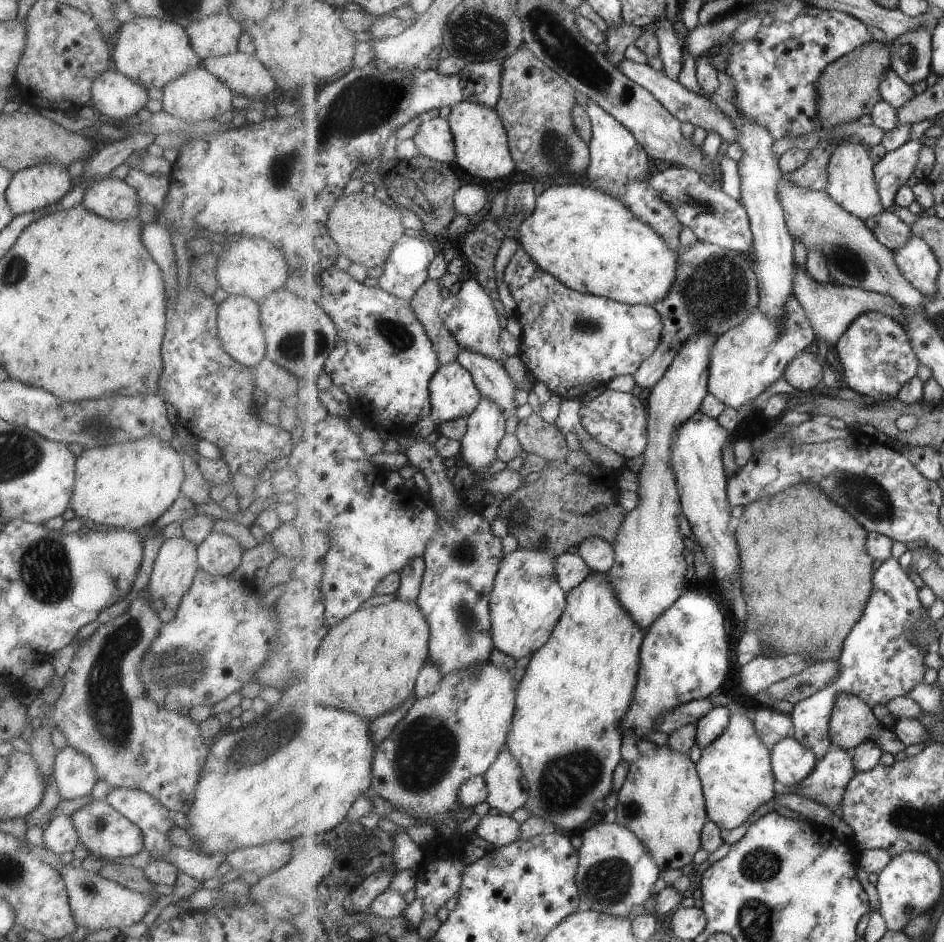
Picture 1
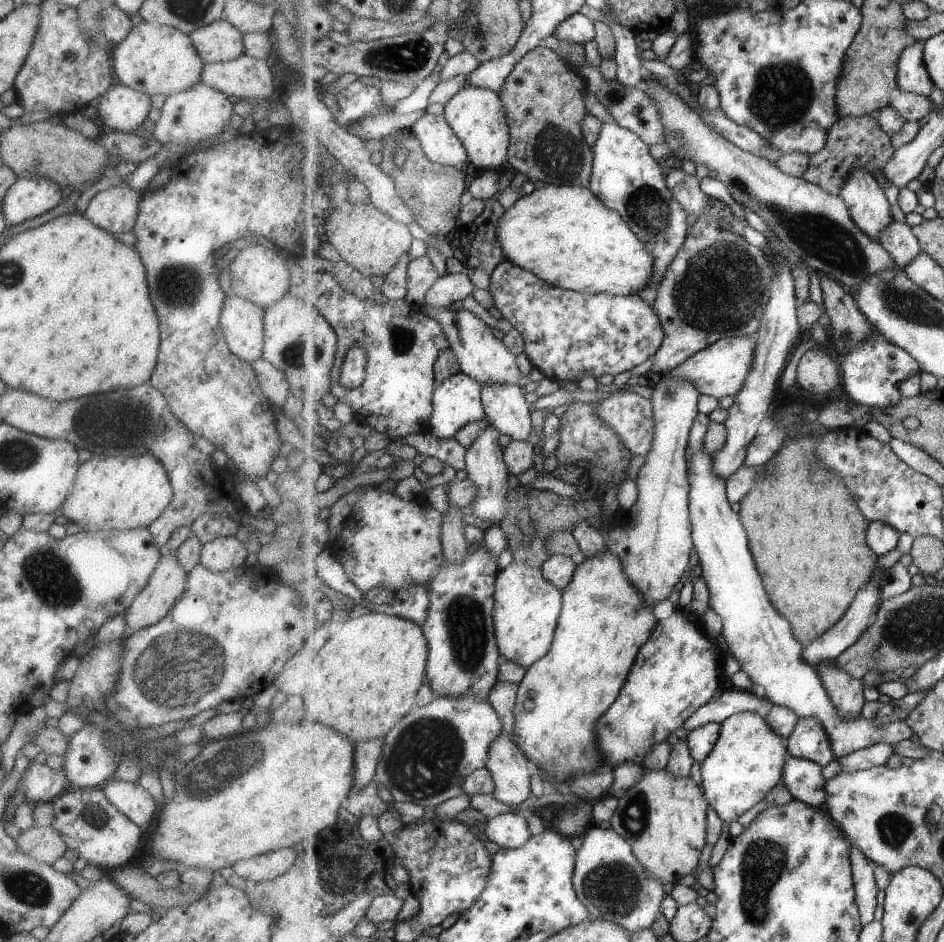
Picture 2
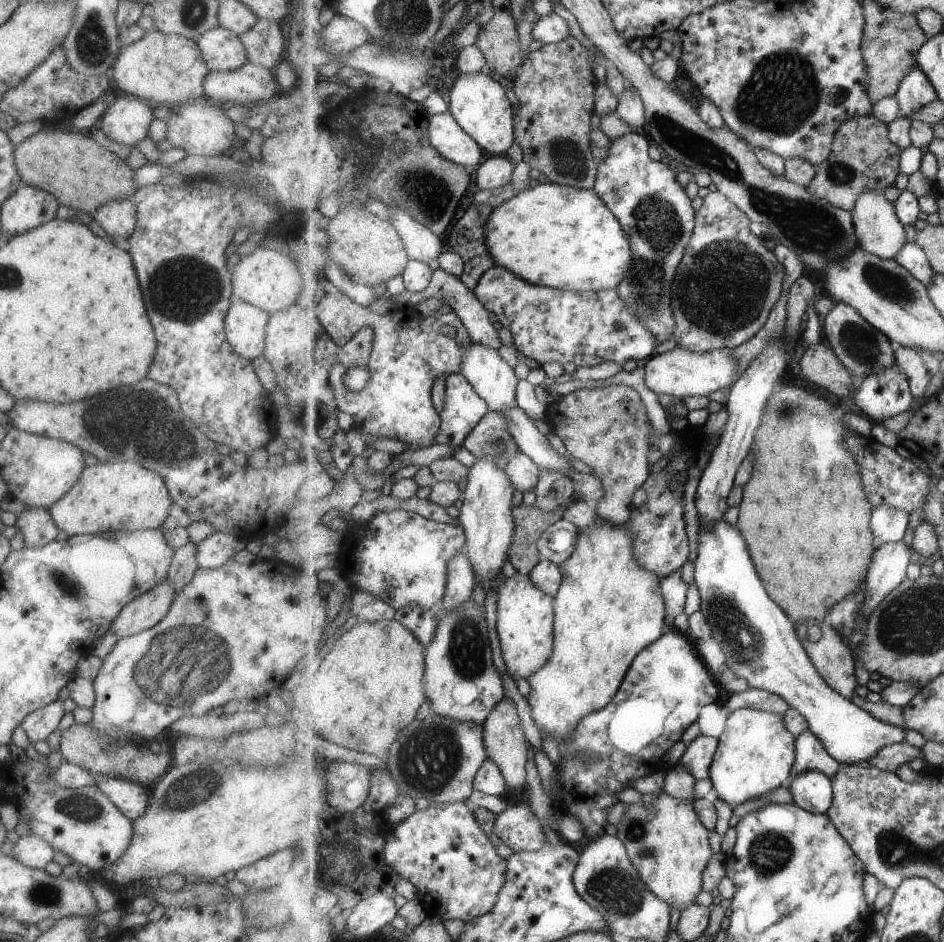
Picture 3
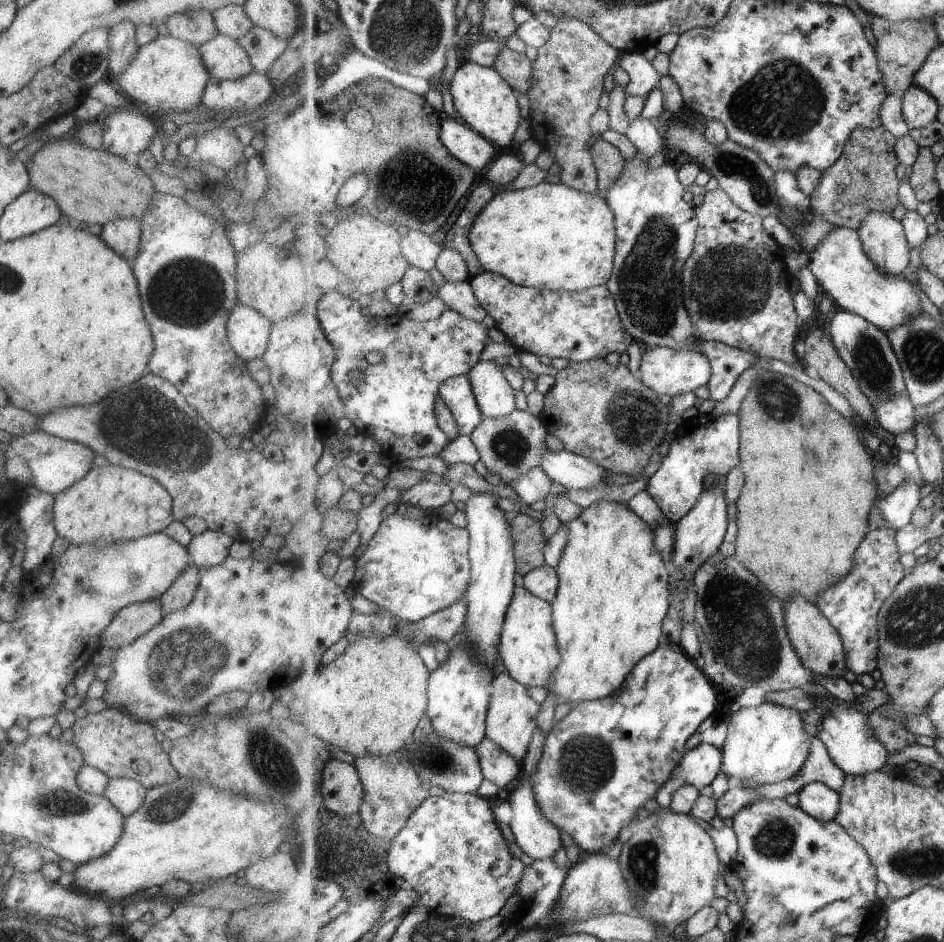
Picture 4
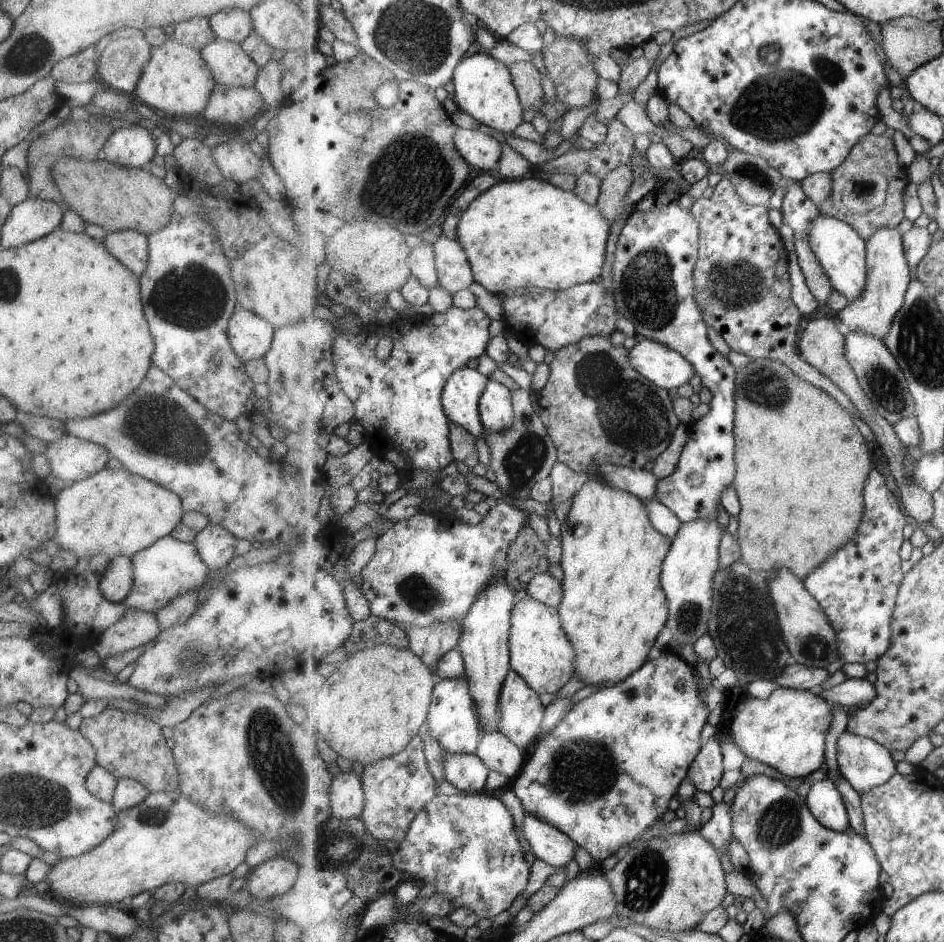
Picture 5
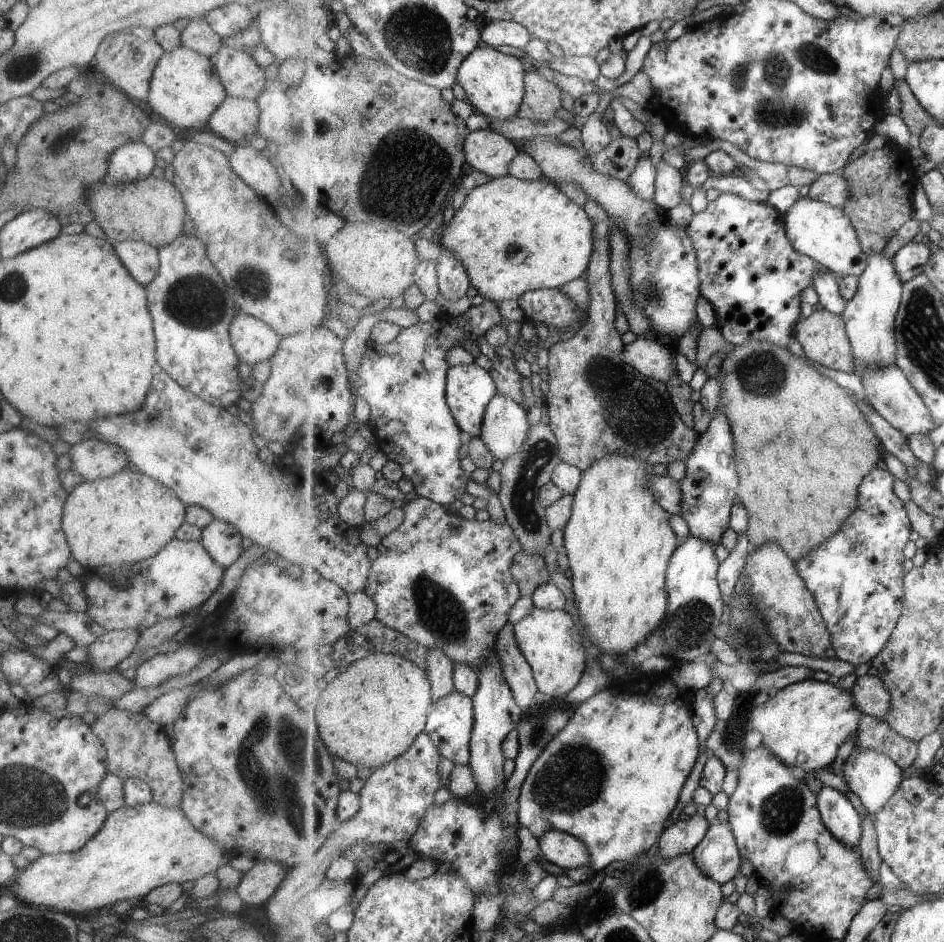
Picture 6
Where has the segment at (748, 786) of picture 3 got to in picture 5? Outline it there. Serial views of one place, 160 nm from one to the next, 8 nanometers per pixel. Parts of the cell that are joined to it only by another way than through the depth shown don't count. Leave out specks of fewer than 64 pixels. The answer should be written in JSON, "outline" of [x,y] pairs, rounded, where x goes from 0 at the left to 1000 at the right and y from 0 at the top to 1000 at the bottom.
{"outline":[[[825,729],[814,742],[797,742],[785,749],[774,768],[774,783],[793,805],[813,810],[827,822],[857,824],[874,813],[876,777],[882,752],[865,732]]]}

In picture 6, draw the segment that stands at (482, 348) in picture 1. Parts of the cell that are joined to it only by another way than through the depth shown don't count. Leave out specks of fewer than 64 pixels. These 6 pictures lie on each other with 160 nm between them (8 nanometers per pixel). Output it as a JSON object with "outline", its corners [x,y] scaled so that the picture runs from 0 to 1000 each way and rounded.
{"outline":[[[524,419],[513,444],[510,465],[526,487],[535,490],[552,480],[560,465],[558,435],[535,419]]]}

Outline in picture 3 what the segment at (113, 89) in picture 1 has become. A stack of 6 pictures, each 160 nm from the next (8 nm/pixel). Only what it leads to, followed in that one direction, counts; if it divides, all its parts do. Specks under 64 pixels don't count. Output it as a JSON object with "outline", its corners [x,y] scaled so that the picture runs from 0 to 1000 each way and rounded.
{"outline":[[[128,102],[107,124],[107,139],[115,149],[144,156],[157,144],[162,113],[141,102]]]}

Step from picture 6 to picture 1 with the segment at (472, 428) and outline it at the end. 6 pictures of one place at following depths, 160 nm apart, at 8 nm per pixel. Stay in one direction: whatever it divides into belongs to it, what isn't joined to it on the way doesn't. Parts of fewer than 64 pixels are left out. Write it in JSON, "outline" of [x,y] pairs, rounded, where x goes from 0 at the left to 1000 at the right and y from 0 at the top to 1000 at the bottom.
{"outline":[[[488,385],[466,387],[456,406],[457,444],[462,455],[469,449],[501,439],[511,421],[501,398]]]}

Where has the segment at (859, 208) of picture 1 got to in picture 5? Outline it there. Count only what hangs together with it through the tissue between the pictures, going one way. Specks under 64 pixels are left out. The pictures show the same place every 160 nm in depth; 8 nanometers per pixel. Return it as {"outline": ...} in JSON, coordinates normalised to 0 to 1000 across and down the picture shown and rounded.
{"outline":[[[932,242],[918,257],[919,297],[915,310],[889,331],[888,340],[896,351],[916,354],[935,362],[957,327],[965,299],[965,282],[958,262],[958,249],[951,242]]]}

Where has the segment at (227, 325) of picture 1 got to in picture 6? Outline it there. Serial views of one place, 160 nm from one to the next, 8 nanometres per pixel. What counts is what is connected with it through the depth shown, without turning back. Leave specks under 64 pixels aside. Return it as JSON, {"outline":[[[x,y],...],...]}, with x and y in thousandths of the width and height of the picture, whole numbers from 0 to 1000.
{"outline":[[[250,333],[242,346],[244,364],[255,384],[265,389],[283,382],[293,372],[299,360],[286,346],[273,338]]]}

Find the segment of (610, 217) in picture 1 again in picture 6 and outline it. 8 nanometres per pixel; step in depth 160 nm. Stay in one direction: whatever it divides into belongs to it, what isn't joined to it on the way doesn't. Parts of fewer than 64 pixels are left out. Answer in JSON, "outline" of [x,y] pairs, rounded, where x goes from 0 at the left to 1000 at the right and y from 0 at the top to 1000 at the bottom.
{"outline":[[[541,185],[534,188],[520,190],[518,193],[502,200],[495,207],[493,217],[490,217],[488,223],[486,223],[486,225],[482,224],[481,227],[482,231],[476,236],[471,245],[469,246],[467,259],[471,261],[472,265],[478,268],[480,272],[483,272],[486,276],[489,276],[489,279],[493,280],[498,296],[500,297],[500,301],[505,307],[505,310],[514,314],[516,317],[520,317],[521,320],[548,320],[554,314],[554,312],[560,309],[568,309],[569,307],[593,306],[594,303],[620,292],[624,281],[626,280],[631,260],[631,240],[628,232],[624,229],[623,224],[621,224],[619,220],[611,217],[605,210],[605,208],[599,206],[596,202],[588,197],[587,193],[579,193],[575,190],[571,190],[570,192],[549,190]]]}

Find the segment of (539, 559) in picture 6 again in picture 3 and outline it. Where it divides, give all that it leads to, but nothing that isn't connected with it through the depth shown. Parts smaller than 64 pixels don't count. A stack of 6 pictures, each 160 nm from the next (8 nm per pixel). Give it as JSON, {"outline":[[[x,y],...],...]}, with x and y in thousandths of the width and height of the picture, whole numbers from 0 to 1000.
{"outline":[[[605,534],[595,536],[585,545],[554,535],[543,540],[547,562],[538,584],[538,592],[548,607],[561,610],[564,605],[572,599],[571,588],[567,588],[567,554],[569,554],[569,571],[571,571],[581,562],[579,558],[597,550],[597,544]]]}

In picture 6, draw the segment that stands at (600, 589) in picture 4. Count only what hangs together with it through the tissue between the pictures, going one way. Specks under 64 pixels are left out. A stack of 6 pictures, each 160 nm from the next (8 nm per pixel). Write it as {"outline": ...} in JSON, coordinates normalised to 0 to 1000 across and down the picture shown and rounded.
{"outline":[[[651,480],[631,488],[628,494],[624,495],[617,501],[617,508],[608,524],[608,536],[606,539],[606,549],[603,556],[597,563],[597,579],[600,581],[601,591],[603,594],[603,604],[607,609],[606,618],[610,631],[610,644],[612,654],[608,655],[617,658],[618,673],[622,675],[636,688],[638,693],[649,693],[654,695],[654,700],[663,696],[666,690],[672,690],[681,684],[699,667],[703,660],[703,656],[708,652],[708,626],[706,623],[706,614],[709,598],[712,594],[713,587],[719,582],[720,574],[716,563],[712,559],[711,549],[713,548],[703,537],[696,531],[695,525],[689,519],[691,505],[688,501],[690,495],[684,488],[672,485],[671,483],[654,482]]]}

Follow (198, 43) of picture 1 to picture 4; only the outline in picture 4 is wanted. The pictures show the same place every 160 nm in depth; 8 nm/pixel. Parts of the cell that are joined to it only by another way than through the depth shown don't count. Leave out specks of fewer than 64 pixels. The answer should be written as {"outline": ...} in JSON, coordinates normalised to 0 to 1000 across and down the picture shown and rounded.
{"outline":[[[230,35],[212,47],[210,54],[219,76],[226,83],[249,85],[269,74],[260,53],[242,38]]]}

